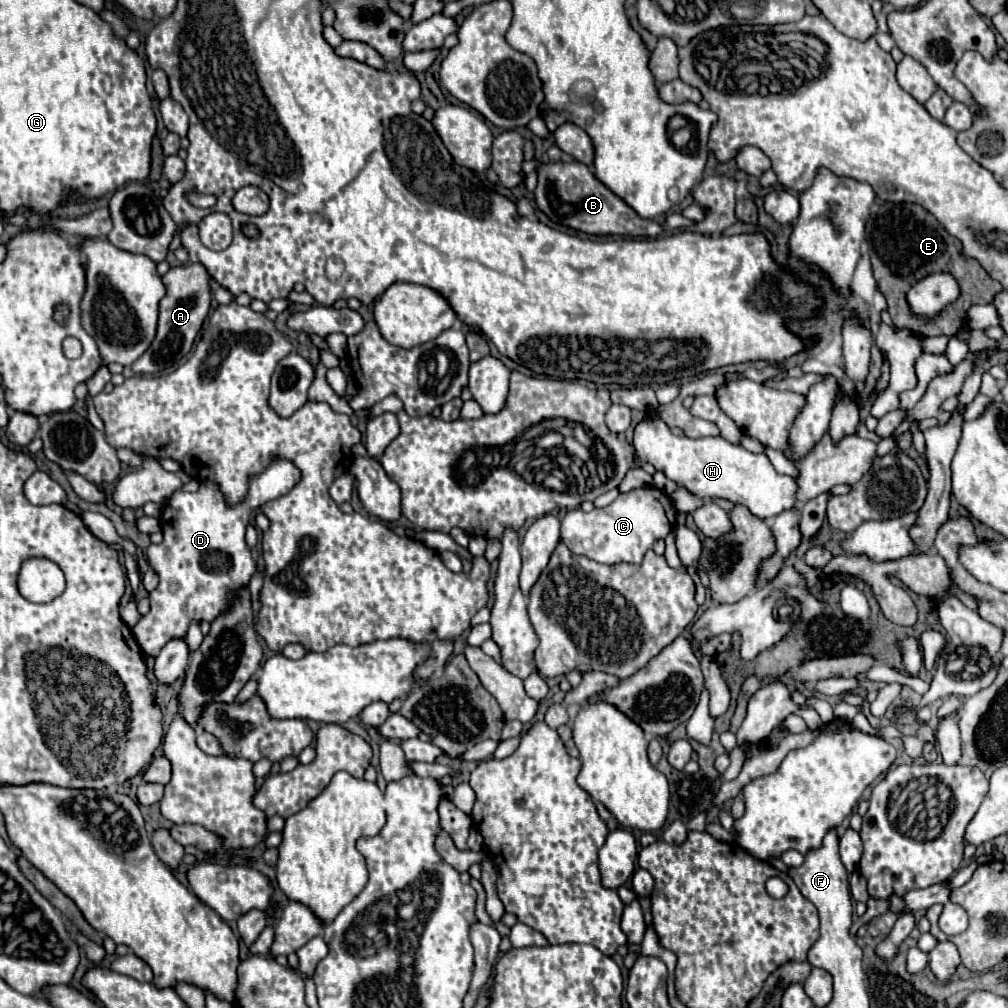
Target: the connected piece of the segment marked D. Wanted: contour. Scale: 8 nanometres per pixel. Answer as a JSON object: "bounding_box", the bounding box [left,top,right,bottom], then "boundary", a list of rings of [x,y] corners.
{"bounding_box":[132,461,300,657],"boundary":[[[276,461],[264,473],[250,481],[248,499],[238,507],[226,507],[222,493],[210,481],[200,483],[196,493],[176,491],[162,507],[164,541],[150,545],[150,567],[160,577],[158,587],[150,593],[150,611],[132,627],[132,633],[144,653],[158,657],[162,647],[172,639],[184,639],[192,621],[214,621],[220,613],[230,611],[232,597],[248,587],[256,573],[256,561],[244,541],[246,519],[252,509],[288,493],[300,479],[290,461]]]}

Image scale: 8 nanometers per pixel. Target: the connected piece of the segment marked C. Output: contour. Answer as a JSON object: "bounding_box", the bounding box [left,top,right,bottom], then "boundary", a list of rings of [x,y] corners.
{"bounding_box":[560,487,676,563],"boundary":[[[646,487],[620,493],[612,505],[594,509],[590,513],[584,513],[582,509],[568,511],[562,519],[560,541],[572,553],[590,557],[598,563],[640,563],[646,549],[650,549],[656,539],[664,539],[674,525],[676,509],[668,495],[656,487]]]}

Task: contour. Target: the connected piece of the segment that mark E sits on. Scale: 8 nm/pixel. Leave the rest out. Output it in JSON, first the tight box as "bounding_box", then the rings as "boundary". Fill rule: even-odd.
{"bounding_box":[868,203,1002,337],"boundary":[[[884,203],[878,207],[878,211],[872,215],[868,225],[868,235],[872,241],[870,259],[874,277],[878,283],[878,289],[884,293],[888,301],[888,311],[892,315],[894,325],[908,327],[914,333],[922,337],[936,337],[936,335],[956,335],[966,325],[966,313],[972,305],[984,305],[992,303],[994,297],[1002,291],[1002,285],[994,281],[974,259],[962,257],[962,243],[952,237],[932,213],[922,209],[914,203]],[[936,271],[948,271],[952,273],[960,283],[960,297],[954,305],[948,305],[938,319],[924,321],[920,317],[914,317],[906,303],[906,291],[920,281],[922,277],[936,273]]]}

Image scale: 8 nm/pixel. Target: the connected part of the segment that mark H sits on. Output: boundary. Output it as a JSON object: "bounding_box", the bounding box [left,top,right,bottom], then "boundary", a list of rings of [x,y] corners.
{"bounding_box":[632,415,796,519],"boundary":[[[650,415],[634,427],[632,445],[640,461],[654,465],[656,471],[664,473],[700,499],[728,499],[748,507],[748,511],[760,519],[776,517],[784,509],[794,507],[796,481],[776,473],[764,453],[750,453],[742,445],[730,445],[722,437],[690,439],[686,435],[674,435],[662,419]]]}

